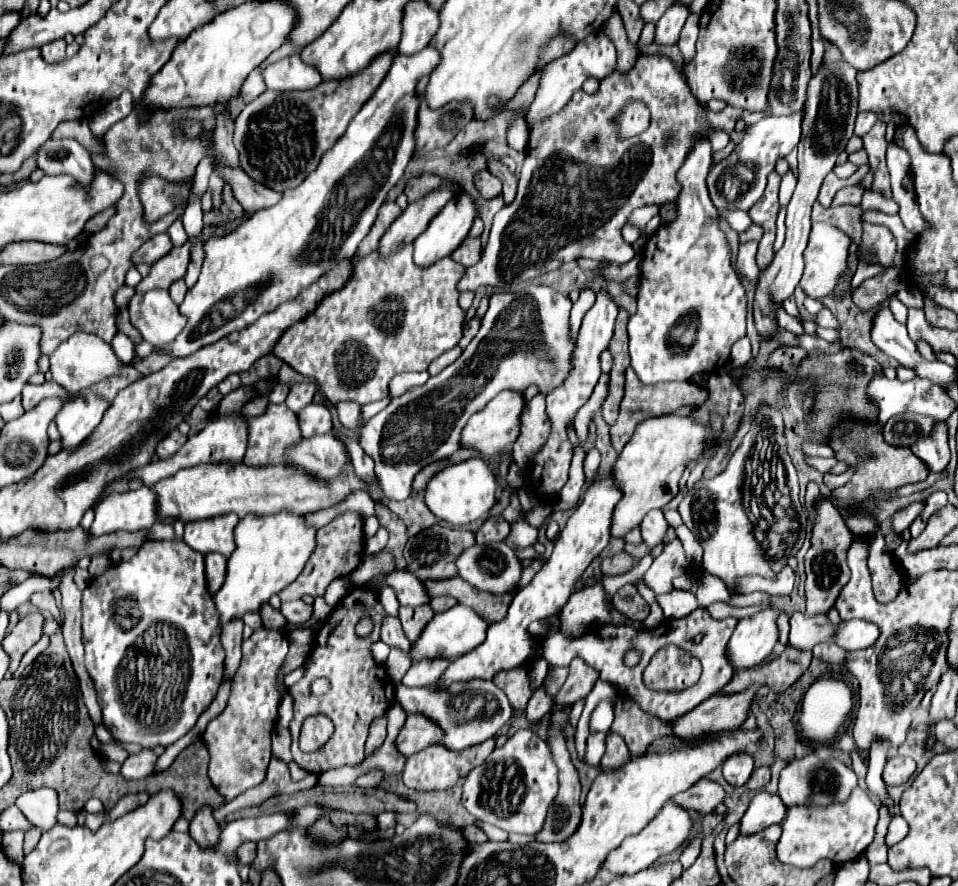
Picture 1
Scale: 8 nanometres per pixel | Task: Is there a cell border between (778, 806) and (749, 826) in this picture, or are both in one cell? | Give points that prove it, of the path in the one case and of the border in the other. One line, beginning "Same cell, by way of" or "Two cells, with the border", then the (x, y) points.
Same cell, by way of (761, 810)

